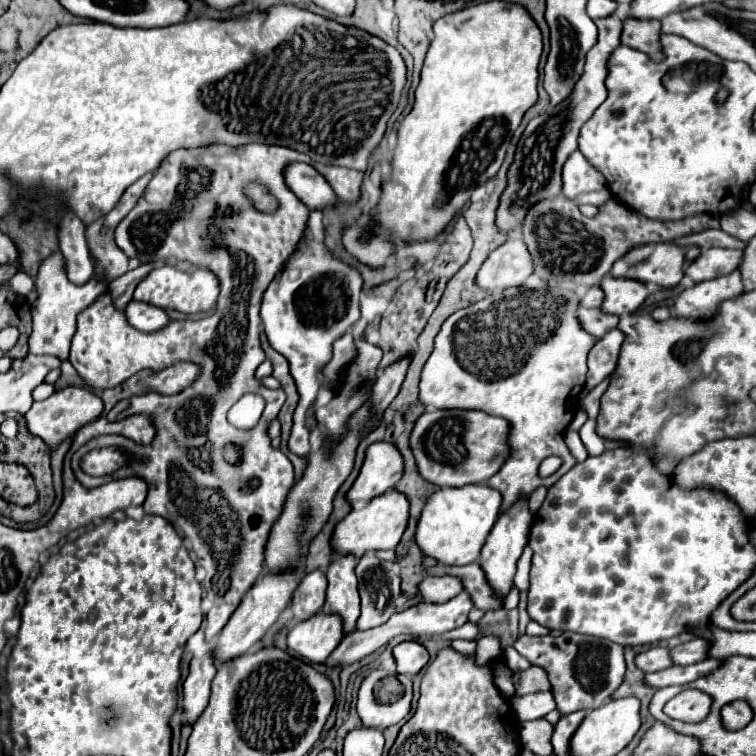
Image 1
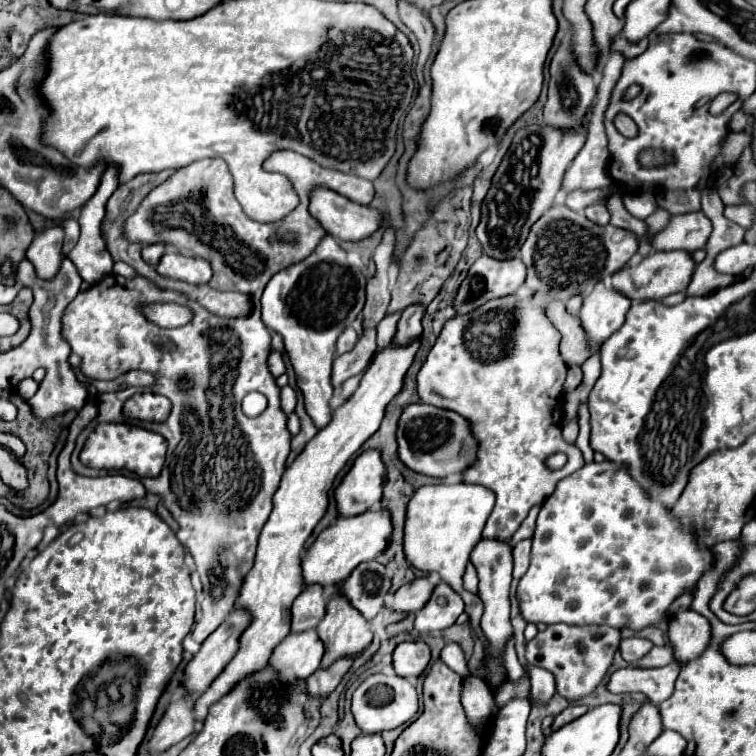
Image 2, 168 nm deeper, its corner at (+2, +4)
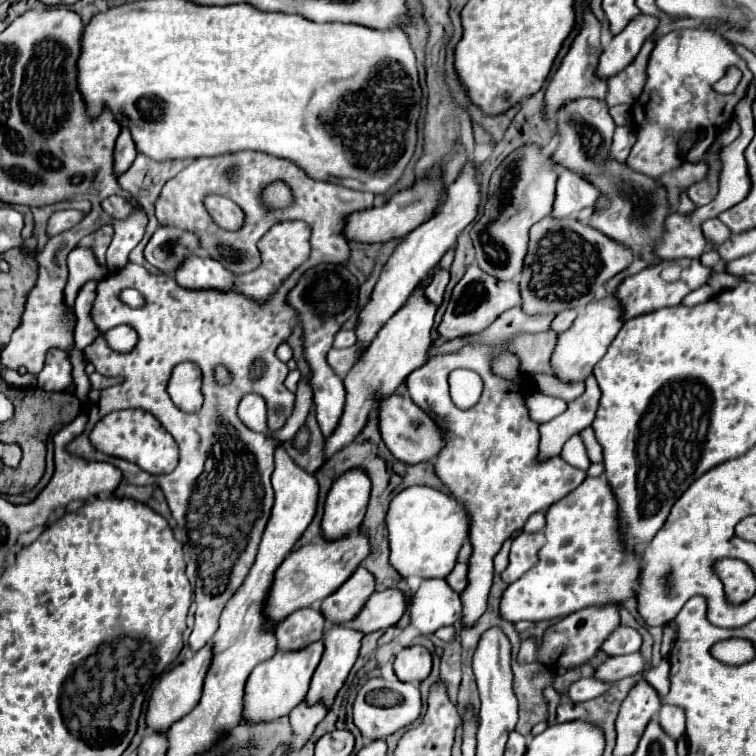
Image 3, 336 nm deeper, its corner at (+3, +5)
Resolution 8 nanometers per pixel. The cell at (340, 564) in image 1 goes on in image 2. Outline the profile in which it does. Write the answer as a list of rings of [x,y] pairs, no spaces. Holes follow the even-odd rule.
[[[343,583],[333,585],[325,617],[317,625],[317,633],[325,643],[325,657],[321,667],[331,665],[343,655],[361,651],[373,639],[371,623],[363,619],[363,615],[359,615],[351,601],[341,593],[341,585]]]

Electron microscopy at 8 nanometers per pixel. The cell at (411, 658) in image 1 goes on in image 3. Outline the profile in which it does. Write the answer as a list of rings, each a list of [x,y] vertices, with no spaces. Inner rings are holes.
[[[424,646],[404,648],[394,660],[394,672],[402,682],[422,682],[432,670],[432,656]]]

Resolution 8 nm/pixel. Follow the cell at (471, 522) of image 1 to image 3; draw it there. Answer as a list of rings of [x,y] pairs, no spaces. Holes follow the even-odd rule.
[[[414,486],[396,494],[386,512],[386,528],[390,542],[390,564],[402,578],[418,574],[420,578],[436,578],[436,572],[450,572],[456,564],[458,550],[468,538],[468,518],[464,506],[452,496]]]

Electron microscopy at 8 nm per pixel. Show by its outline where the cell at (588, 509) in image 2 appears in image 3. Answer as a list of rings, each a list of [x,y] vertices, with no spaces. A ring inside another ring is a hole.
[[[586,478],[572,494],[546,512],[546,544],[538,552],[538,566],[510,584],[500,598],[500,616],[508,622],[538,622],[568,616],[588,606],[620,604],[636,596],[638,556],[622,548],[614,494],[604,478]]]

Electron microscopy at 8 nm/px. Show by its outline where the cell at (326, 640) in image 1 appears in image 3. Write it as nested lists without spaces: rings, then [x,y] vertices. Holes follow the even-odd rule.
[[[314,642],[298,652],[276,652],[270,660],[258,664],[246,682],[242,718],[248,724],[262,724],[262,722],[274,722],[282,716],[288,716],[290,710],[304,700],[310,686],[310,678],[320,662],[322,652],[324,652],[324,644]]]

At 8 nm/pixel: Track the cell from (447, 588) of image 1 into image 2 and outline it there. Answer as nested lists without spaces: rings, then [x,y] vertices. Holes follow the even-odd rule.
[[[419,577],[413,579],[411,583],[403,585],[393,601],[389,603],[395,611],[403,611],[403,613],[417,613],[421,607],[425,607],[427,599],[431,597],[431,591],[435,591],[435,585],[427,579],[427,577]]]

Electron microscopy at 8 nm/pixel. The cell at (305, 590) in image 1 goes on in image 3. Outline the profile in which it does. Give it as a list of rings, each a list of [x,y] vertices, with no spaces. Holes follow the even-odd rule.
[[[302,608],[278,624],[278,650],[302,650],[310,642],[322,640],[322,628],[324,616],[314,608]]]

